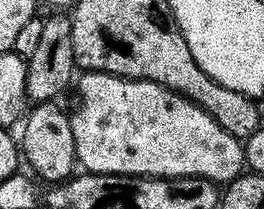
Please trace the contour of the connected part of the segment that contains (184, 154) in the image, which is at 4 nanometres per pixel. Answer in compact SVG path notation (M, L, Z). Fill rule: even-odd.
M84 72L75 85L80 101L71 113L74 146L79 167L84 172L119 176L163 176L176 180L180 176L197 176L213 180L217 186L235 179L245 171L244 146L229 132L222 130L214 118L193 100L187 100L172 88L149 80L127 80L105 72Z

